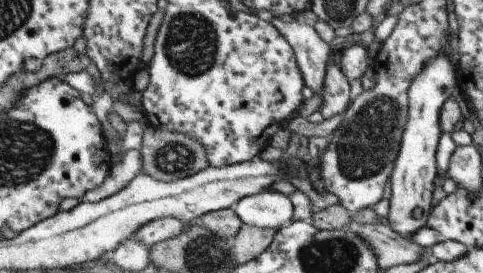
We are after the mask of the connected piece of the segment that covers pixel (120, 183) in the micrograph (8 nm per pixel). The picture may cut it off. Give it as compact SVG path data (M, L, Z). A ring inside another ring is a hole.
M138 149L128 150L120 163L112 165L104 185L91 190L86 194L86 198L66 198L66 202L62 202L61 210L69 211L81 202L96 203L118 194L143 173L143 168L142 153Z

